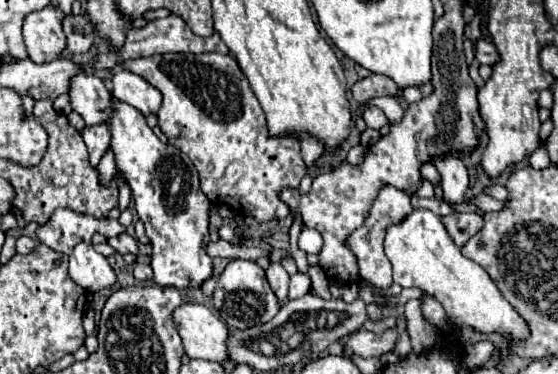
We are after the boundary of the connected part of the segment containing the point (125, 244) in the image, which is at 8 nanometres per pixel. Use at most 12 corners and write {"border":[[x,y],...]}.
{"border":[[129,234],[107,240],[119,254],[139,254],[137,240]]}

